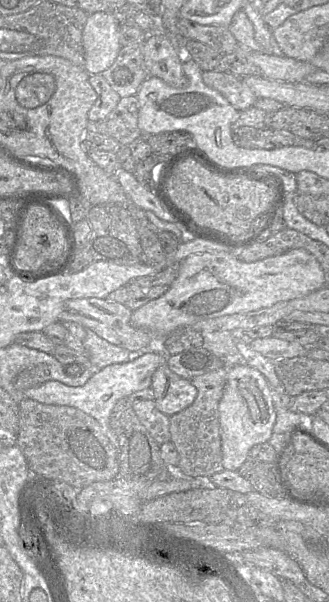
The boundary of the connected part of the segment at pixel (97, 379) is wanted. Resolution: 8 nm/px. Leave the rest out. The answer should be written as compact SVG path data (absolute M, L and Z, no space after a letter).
M162 339L161 352L146 352L140 355L139 357L130 360L128 362L108 365L95 372L88 379L88 381L82 386L72 387L72 386L67 386L59 381L50 380L38 386L34 386L25 390L25 397L44 404L65 405L65 406L71 406L80 409L81 411L90 415L91 417L93 417L99 422L103 433L109 438L110 442L117 447L117 437L109 425L110 414L115 404L120 399L127 397L136 391L150 388L153 373L162 363L166 362L167 358L168 356L166 356L166 353L163 352L163 339Z

